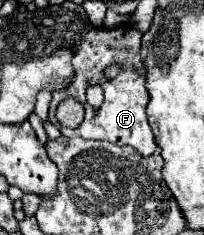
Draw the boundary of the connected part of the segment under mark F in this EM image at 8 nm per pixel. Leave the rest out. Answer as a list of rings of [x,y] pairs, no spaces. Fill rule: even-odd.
[[[128,25],[116,27],[116,29],[106,29],[106,27],[92,29],[84,37],[84,41],[82,41],[82,45],[76,51],[74,61],[72,61],[74,73],[76,73],[72,85],[62,89],[62,91],[56,91],[52,95],[52,101],[50,101],[48,119],[62,131],[62,135],[66,135],[66,137],[80,135],[84,139],[106,139],[106,141],[112,141],[116,145],[130,145],[144,157],[158,151],[158,145],[154,141],[154,135],[152,135],[148,119],[146,119],[148,91],[146,91],[146,69],[144,69],[144,63],[140,57],[140,39],[142,39],[142,33],[136,27],[128,27]],[[110,65],[120,65],[120,73],[114,79],[108,79],[104,75],[104,69]],[[94,83],[98,83],[104,89],[104,103],[98,109],[98,113],[86,103],[86,97],[84,97],[86,87],[94,85]],[[68,97],[74,97],[86,109],[84,121],[76,129],[62,127],[54,115],[58,103],[68,99]]]

